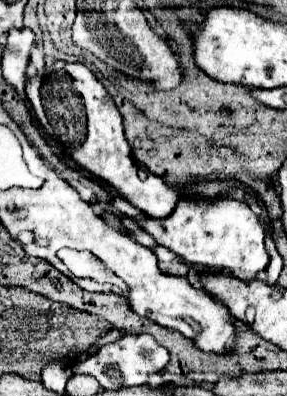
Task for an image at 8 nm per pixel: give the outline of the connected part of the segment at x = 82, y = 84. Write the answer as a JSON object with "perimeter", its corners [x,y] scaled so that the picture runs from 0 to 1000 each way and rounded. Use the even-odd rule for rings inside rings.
{"perimeter":[[[185,157],[157,172],[150,192],[122,192],[94,207],[94,253],[143,323],[171,343],[185,328],[185,343],[220,364],[233,394],[247,394],[289,429],[394,470],[415,500],[436,500],[519,551],[582,551],[610,530],[617,510],[645,500],[631,480],[589,470],[561,444],[505,429],[505,419],[463,399],[456,369],[429,338],[422,288],[401,273],[394,247],[380,247],[359,212],[282,157]],[[289,328],[303,328],[296,359]]]}

